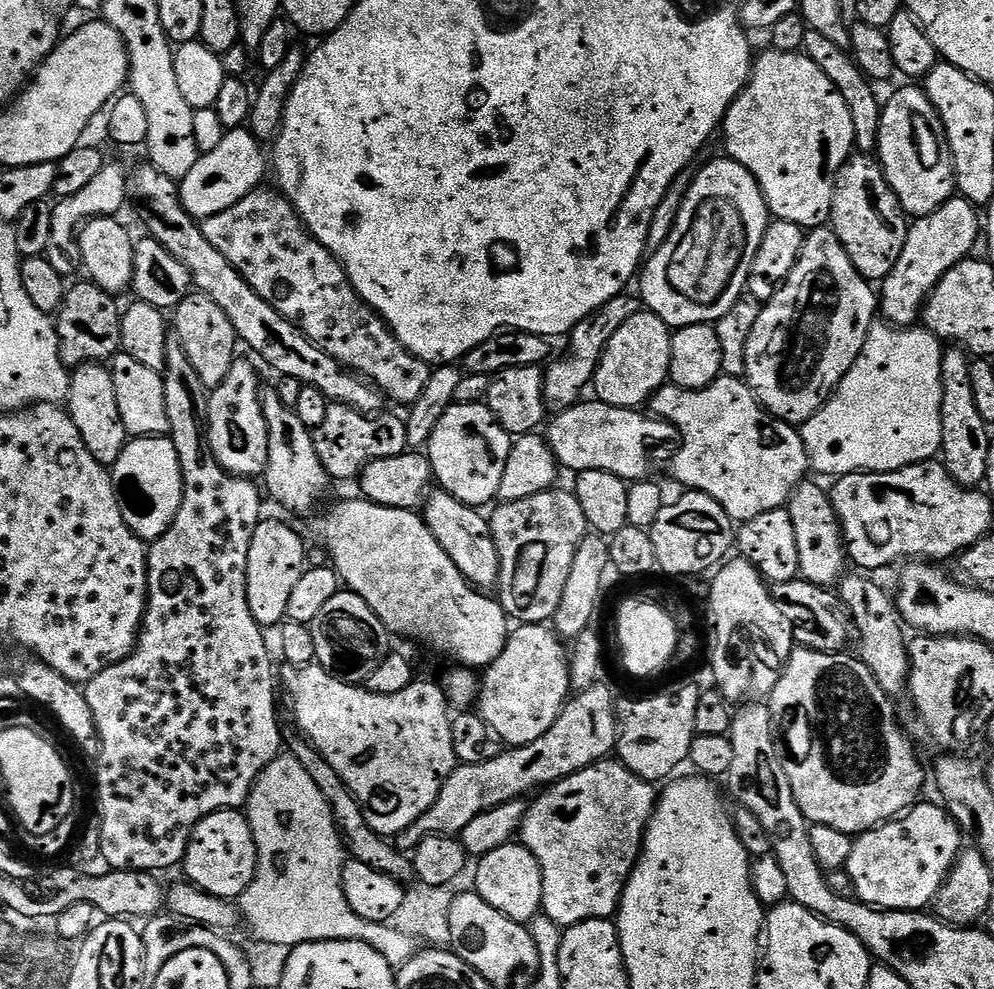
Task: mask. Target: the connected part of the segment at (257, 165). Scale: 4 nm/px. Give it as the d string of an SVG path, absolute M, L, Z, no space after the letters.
M247 127L225 131L221 145L216 150L201 155L194 170L190 170L190 174L186 174L186 178L179 181L180 201L183 202L184 209L191 216L195 216L197 221L203 222L214 214L222 214L222 210L230 210L230 206L242 202L242 198L257 191L264 180L264 152L259 147L263 148Z

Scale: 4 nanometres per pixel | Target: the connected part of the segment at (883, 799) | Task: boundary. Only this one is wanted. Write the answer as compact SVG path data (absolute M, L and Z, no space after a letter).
M797 647L780 673L767 706L776 729L776 749L782 770L786 770L790 790L794 790L794 798L809 825L834 826L834 830L842 830L855 838L861 832L869 832L903 816L921 799L924 768L916 757L911 738L896 717L893 697L878 686L874 674L870 674L859 658L848 655Z

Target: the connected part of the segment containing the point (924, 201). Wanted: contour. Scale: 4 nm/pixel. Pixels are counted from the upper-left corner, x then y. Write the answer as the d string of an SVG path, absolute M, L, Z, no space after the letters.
M908 86L912 88L900 88L893 94L889 100L880 109L880 133L878 134L878 142L876 147L878 149L878 163L884 170L884 177L889 186L894 190L894 194L898 198L898 202L903 206L905 213L909 217L919 218L922 216L928 216L934 210L938 210L942 207L946 201L953 199L956 192L956 171L952 165L952 152L948 149L948 135L944 133L944 123L940 120L940 113L936 111L936 107L928 101L928 95L925 94L923 87L920 86Z

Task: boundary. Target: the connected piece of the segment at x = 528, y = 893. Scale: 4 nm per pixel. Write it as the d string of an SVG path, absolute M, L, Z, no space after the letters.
M519 842L503 844L498 846L498 850L491 850L479 857L475 891L483 900L490 902L494 910L520 924L527 925L533 918L541 915L544 902L542 870L534 854L530 854L530 850Z

